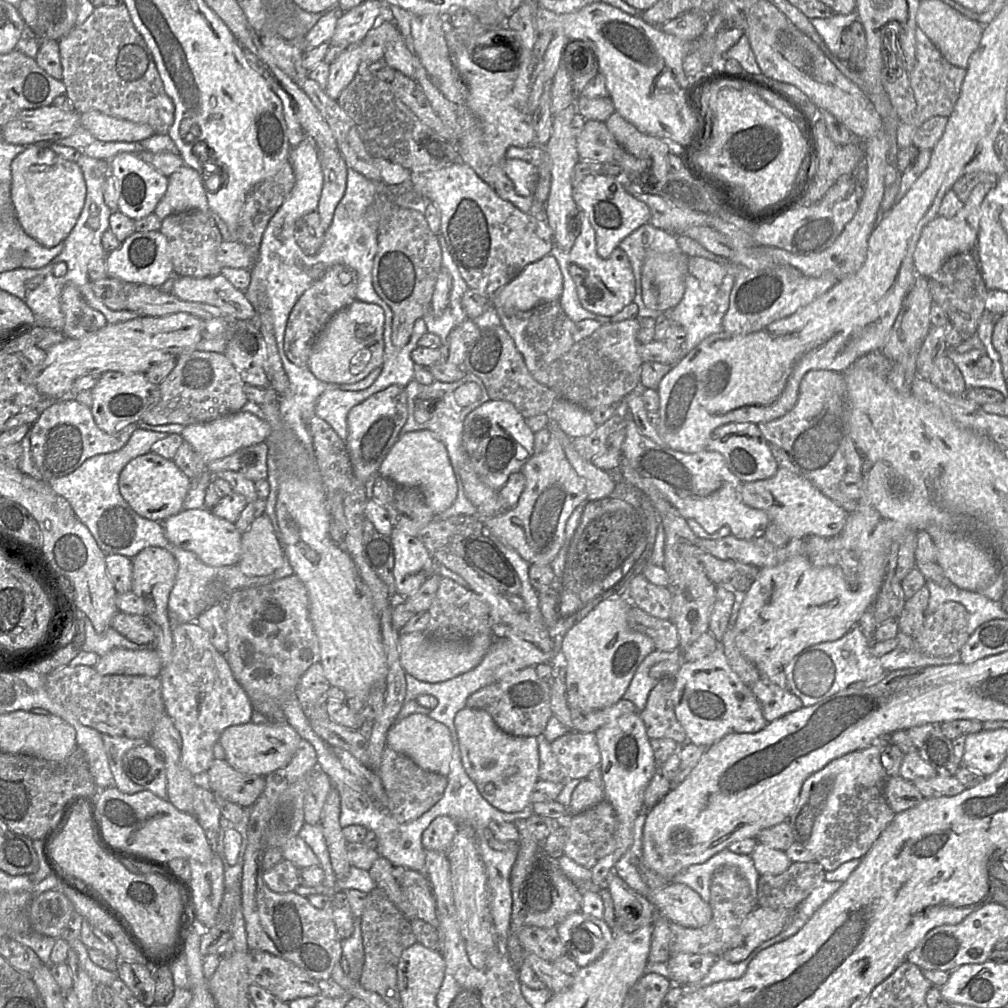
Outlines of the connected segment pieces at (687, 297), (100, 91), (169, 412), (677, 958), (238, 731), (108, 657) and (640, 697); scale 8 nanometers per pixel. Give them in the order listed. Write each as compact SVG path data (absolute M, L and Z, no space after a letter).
M730 273L725 275L722 283L718 286L699 281L690 274L686 275L683 298L669 312L663 312L668 313L668 317L672 323L679 324L685 330L686 338L680 347L682 357L687 355L706 337L723 331L722 322L724 315L729 308L729 296L734 282L734 276Z
M125 4L95 7L80 25L58 40L62 82L78 113L99 111L111 117L150 125L156 134L167 134L175 106L166 94L154 58L136 30Z
M198 350L185 353L177 358L172 372L159 384L159 402L144 414L140 422L187 426L239 412L248 402L244 385L240 374L224 353Z
M679 953L667 961L670 980L684 987L697 987L715 963L713 954Z
M286 721L283 723L252 722L230 726L219 737L224 750L224 760L236 771L247 775L266 776L286 766L295 755L302 740L298 732Z
M154 647L144 650L116 648L99 657L94 668L101 675L160 677L163 664Z
M654 650L641 662L637 668L628 688L623 694L623 699L629 700L637 708L637 712L645 709L648 696L659 680L650 677L649 671L655 664L665 660L682 659L679 650L660 651Z

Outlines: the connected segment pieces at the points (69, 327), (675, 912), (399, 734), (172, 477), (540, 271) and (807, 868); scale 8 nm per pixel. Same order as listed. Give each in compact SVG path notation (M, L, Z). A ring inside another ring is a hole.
M73 284L64 286L60 302L65 318L62 332L66 337L81 338L96 332L107 324L105 316L91 308Z
M671 881L660 889L651 890L646 898L670 923L700 928L707 925L712 918L709 903L682 883Z
M411 714L395 722L386 734L386 746L410 757L420 768L447 776L450 771L453 744L450 731L444 724L424 714Z
M148 452L130 460L119 476L119 491L125 501L140 516L164 522L168 517L183 510L183 502L192 480L174 462L156 453Z
M546 255L527 265L513 280L499 288L490 299L494 308L512 307L528 311L542 302L560 299L563 276L557 260Z
M792 862L781 874L759 876L757 904L773 909L796 909L824 880L825 871L818 862Z

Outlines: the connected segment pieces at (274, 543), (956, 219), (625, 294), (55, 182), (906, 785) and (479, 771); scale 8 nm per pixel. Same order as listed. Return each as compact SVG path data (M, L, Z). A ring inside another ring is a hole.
M264 513L242 534L237 566L246 576L267 576L282 567L284 555L284 546Z
M977 184L955 216L946 218L938 215L924 226L913 254L917 275L929 277L937 272L952 255L972 253L976 249L980 223L980 207L984 197L992 188L993 185L991 184Z
M582 211L577 215L581 230L569 252L568 271L576 285L582 307L589 312L612 317L632 303L635 297L635 279L630 261L619 246L607 259L601 258L596 251L595 231L587 215Z
M30 145L11 163L11 196L16 217L27 235L45 247L55 247L62 242L75 226L86 196L83 173L76 162L66 160L50 147Z
M901 776L889 777L885 783L884 793L896 814L919 805L924 799L914 783Z
M464 707L454 718L462 765L481 796L494 808L520 812L530 806L531 792L539 780L536 737L512 736L503 732L484 710Z

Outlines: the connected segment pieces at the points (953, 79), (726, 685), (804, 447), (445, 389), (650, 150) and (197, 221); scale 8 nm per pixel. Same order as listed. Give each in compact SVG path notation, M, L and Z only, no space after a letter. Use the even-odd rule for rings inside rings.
M916 28L916 55L914 68L909 72L909 82L916 102L916 110L910 123L900 123L897 128L896 144L899 149L912 144L917 129L934 116L949 117L960 96L966 69L950 64L930 41L926 34Z
M721 646L705 658L684 662L675 681L675 715L690 743L708 748L728 734L756 733L768 724L752 689L732 670Z
M815 369L804 374L799 386L795 405L783 416L757 426L769 444L783 449L793 464L793 472L811 481L825 496L839 504L848 513L857 507L857 501L840 491L839 484L847 471L845 448L850 431L850 405L847 400L847 385L843 372Z
M466 373L463 378L455 382L433 381L432 384L425 385L412 380L406 387L408 418L402 428L400 435L411 431L430 430L433 431L447 448L449 458L456 474L457 497L454 503L444 512L436 514L434 519L445 520L456 515L477 515L475 506L466 497L462 480L459 476L461 463L465 458L463 447L463 429L466 416L483 403L490 400L485 385L477 376ZM416 406L419 410L429 413L429 419L420 423L415 419Z
M616 111L605 121L618 143L631 155L651 161L650 172L657 180L664 180L667 172L667 140L640 132Z
M210 209L209 212L189 210L170 214L162 220L159 231L167 239L174 276L204 278L221 273L223 267L217 260L217 251L223 238Z

